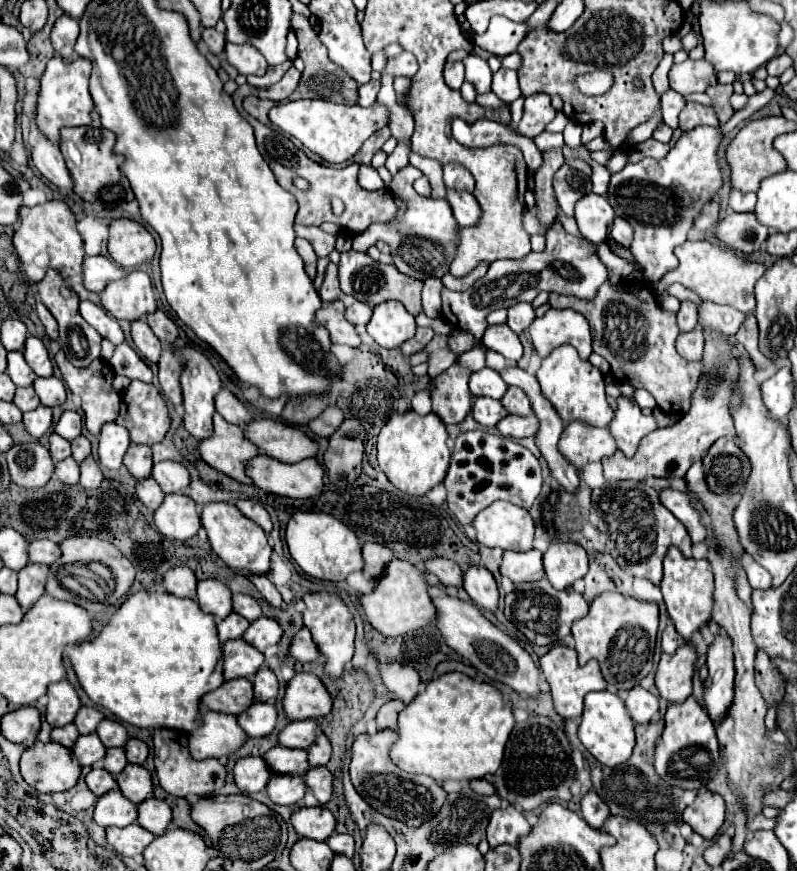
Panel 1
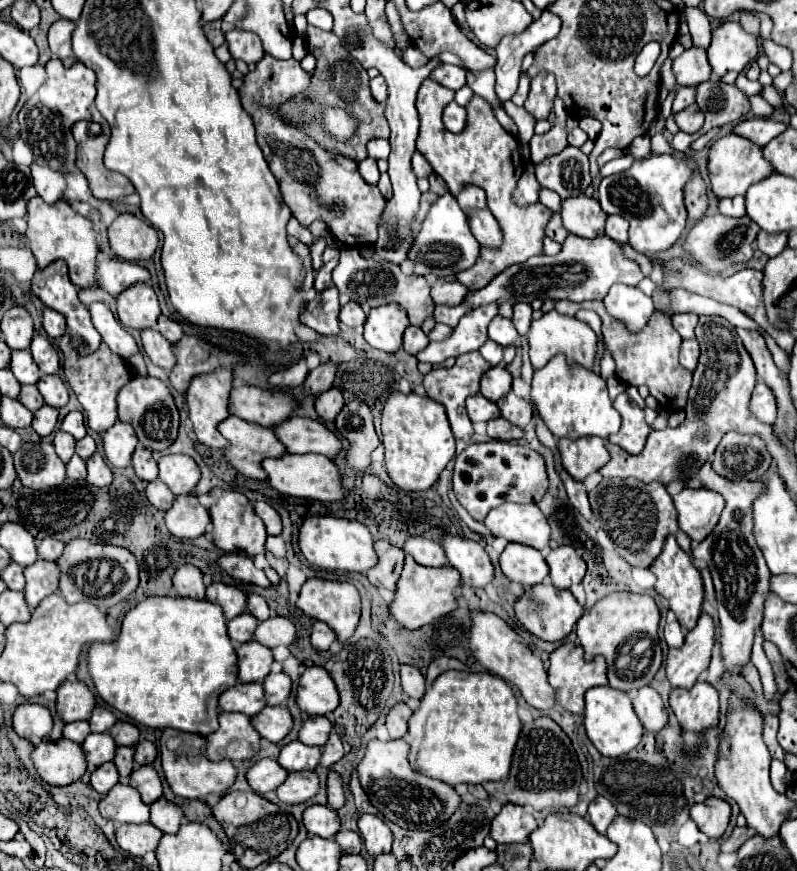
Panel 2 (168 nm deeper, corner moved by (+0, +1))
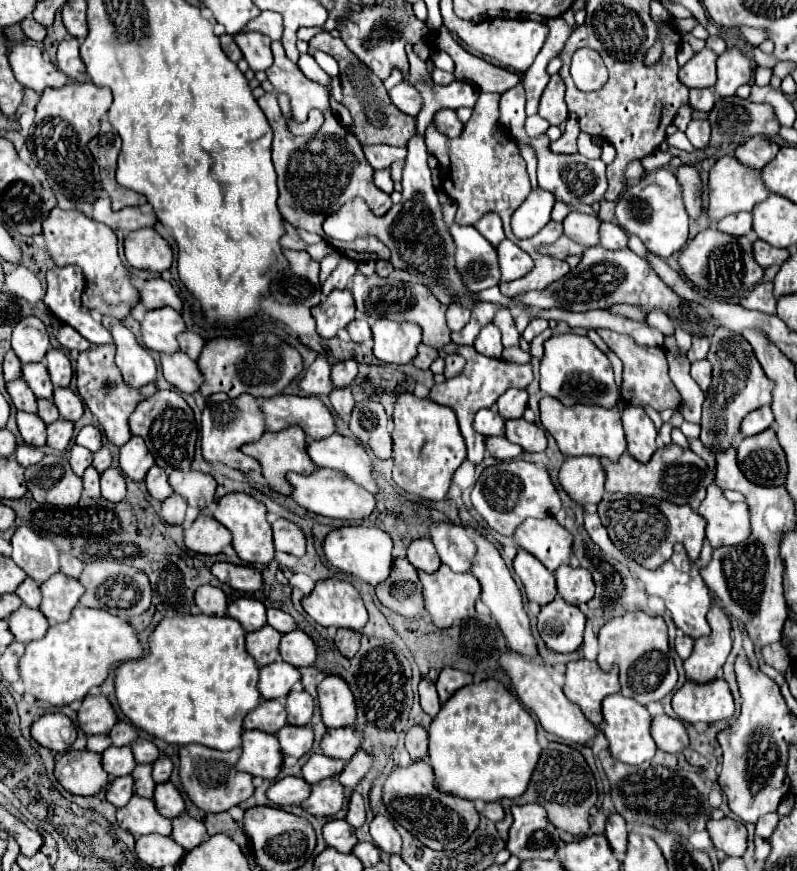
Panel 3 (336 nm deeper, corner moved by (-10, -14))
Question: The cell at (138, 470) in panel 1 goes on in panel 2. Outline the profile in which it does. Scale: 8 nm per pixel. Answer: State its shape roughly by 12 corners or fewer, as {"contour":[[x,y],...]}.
{"contour":[[139,446],[133,454],[135,474],[145,482],[157,478],[153,452]]}

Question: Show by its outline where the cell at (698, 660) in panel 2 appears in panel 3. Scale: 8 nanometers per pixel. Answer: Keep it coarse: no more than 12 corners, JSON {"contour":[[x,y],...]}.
{"contour":[[719,605],[707,613],[711,633],[695,641],[687,679],[717,679],[731,653],[731,621]]}

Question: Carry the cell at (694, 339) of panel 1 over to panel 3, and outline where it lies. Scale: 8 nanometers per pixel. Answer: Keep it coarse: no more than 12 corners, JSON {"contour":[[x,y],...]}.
{"contour":[[691,363],[691,377],[703,391],[711,385],[711,363]]}

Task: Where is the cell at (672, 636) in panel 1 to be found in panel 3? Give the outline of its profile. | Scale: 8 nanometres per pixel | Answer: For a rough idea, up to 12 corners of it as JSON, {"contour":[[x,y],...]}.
{"contour":[[679,633],[675,651],[681,659],[691,655],[695,639]]}

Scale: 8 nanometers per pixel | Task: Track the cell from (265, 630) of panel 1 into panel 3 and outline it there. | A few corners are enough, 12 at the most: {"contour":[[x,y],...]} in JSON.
{"contour":[[297,629],[283,635],[281,657],[293,667],[311,667],[317,647]]}

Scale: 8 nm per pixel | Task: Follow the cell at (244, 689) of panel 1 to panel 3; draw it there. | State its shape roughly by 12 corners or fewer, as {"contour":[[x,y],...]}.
{"contour":[[261,701],[245,729],[277,733],[287,723],[285,705]]}

